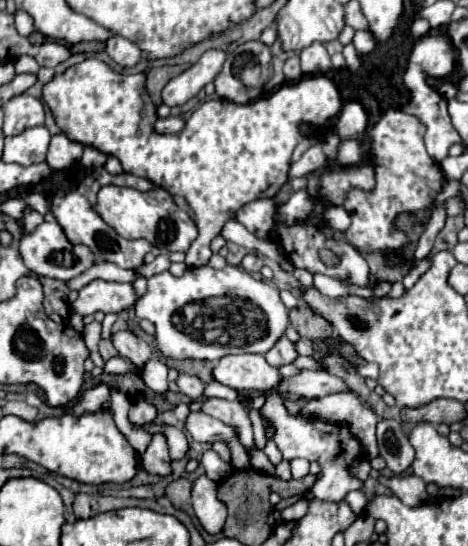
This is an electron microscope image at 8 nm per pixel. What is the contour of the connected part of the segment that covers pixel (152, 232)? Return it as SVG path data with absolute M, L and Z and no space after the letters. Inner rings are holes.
M106 185L98 193L96 211L100 217L122 237L126 239L148 239L152 245L158 245L158 249L166 251L188 251L190 243L196 239L198 229L196 223L190 219L190 215L180 209L172 195L166 189L152 189L152 191L136 191L130 187L116 187Z

